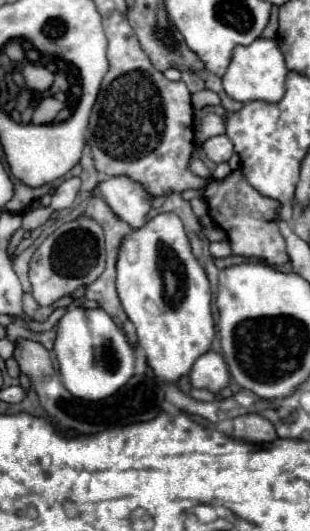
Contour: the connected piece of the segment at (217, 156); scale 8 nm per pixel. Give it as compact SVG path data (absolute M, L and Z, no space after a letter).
M212 136L212 138L208 138L204 144L202 144L202 150L206 152L206 156L212 160L212 162L216 162L216 164L220 164L220 162L228 162L228 158L232 156L232 150L234 146L232 146L232 140L228 138L228 136Z

